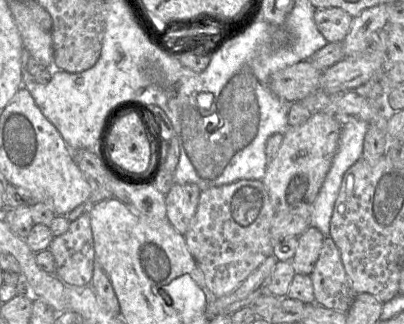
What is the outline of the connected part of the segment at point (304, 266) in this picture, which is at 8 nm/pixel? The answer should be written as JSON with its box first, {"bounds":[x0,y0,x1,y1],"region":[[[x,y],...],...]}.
{"bounds":[291,226,326,275],"region":[[[310,226],[298,237],[298,246],[291,260],[296,274],[310,275],[319,258],[326,237]]]}

